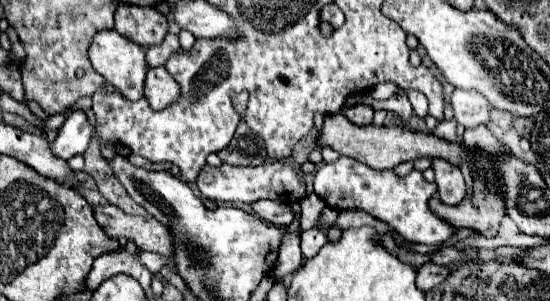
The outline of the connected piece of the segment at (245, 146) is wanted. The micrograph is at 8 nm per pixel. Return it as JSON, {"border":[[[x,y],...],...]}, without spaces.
{"border":[[[244,122],[236,130],[232,142],[218,156],[222,162],[234,166],[258,166],[268,160],[262,136],[252,132]]]}

